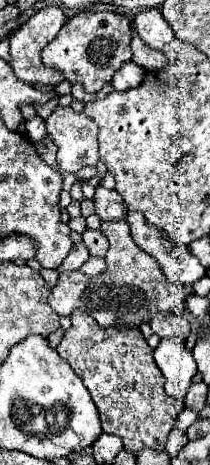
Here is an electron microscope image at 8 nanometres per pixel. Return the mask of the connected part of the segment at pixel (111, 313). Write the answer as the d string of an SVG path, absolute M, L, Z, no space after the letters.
M101 221L99 231L109 239L109 253L107 253L107 269L99 277L81 275L81 271L59 273L57 285L51 289L49 305L57 315L71 315L75 309L89 311L93 319L101 327L111 327L113 321L125 327L135 327L143 321L149 321L159 311L179 311L185 305L185 295L191 289L179 289L175 283L165 279L159 263L151 259L145 251L141 251L131 235L129 225L123 221Z

